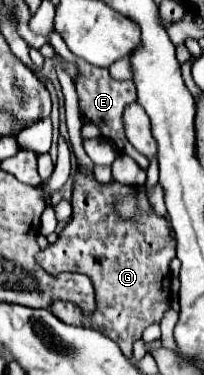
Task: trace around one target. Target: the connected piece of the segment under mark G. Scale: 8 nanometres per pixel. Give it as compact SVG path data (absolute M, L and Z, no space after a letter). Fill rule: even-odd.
M78 171L76 181L74 181L74 195L72 195L72 221L66 225L66 229L60 233L60 241L54 245L48 245L44 251L38 253L38 263L48 271L48 273L62 273L62 271L72 271L72 273L84 273L92 279L94 289L96 289L96 309L92 315L86 315L78 305L72 303L54 303L52 311L54 315L68 323L68 325L84 325L92 327L112 341L118 343L126 359L132 359L132 343L142 337L144 329L152 323L160 323L164 311L170 307L170 261L176 257L176 241L170 233L168 221L160 215L154 213L146 193L142 187L130 187L122 183L112 183L112 185L100 185L92 175ZM136 195L138 201L138 213L132 219L122 219L114 203L120 197Z

